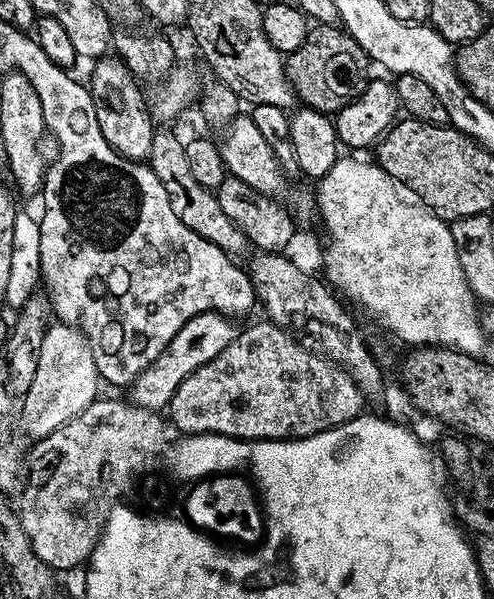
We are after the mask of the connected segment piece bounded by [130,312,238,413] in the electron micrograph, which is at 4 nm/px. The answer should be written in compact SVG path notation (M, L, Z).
M203 312L190 318L186 326L182 326L182 330L174 334L168 349L154 363L146 366L146 370L142 370L142 374L138 374L132 381L131 403L151 412L163 413L171 405L178 386L182 386L182 382L186 382L186 378L190 378L194 370L218 358L218 354L222 354L222 350L226 350L226 346L234 342L238 328L237 325L232 324L235 323L229 317L221 316L219 312Z

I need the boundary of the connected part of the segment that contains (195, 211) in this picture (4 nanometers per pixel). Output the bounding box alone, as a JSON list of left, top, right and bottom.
[146,127,249,258]

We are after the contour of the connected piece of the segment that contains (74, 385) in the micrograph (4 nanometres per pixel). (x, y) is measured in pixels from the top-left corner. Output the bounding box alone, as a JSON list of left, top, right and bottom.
[22,322,102,438]

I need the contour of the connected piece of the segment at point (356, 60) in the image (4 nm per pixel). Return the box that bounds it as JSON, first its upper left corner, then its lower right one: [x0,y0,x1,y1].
[284,23,368,114]

